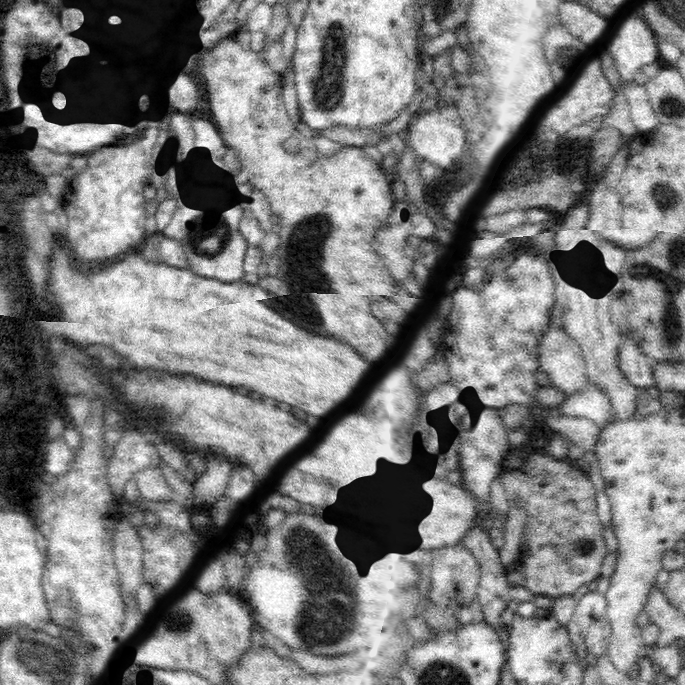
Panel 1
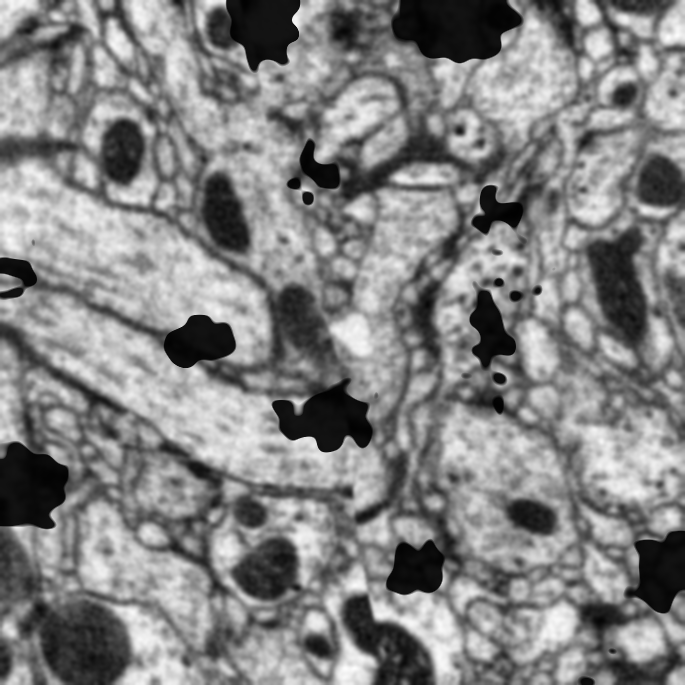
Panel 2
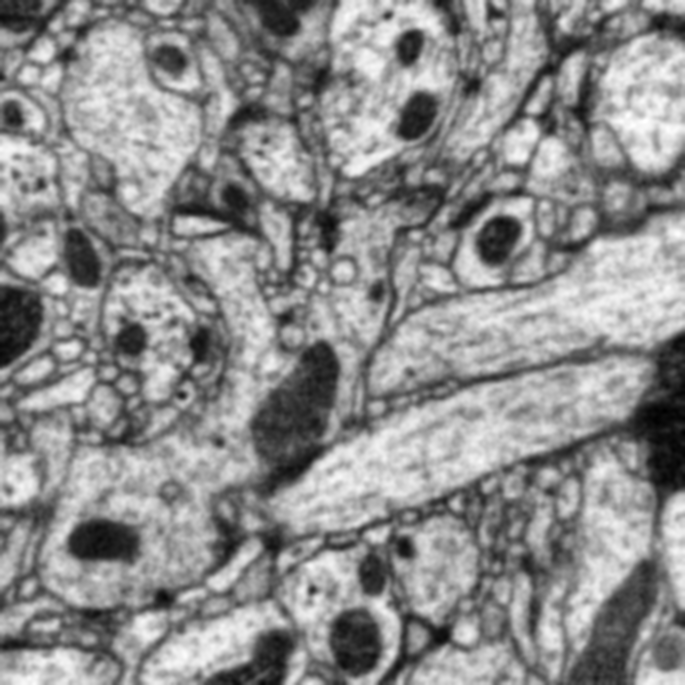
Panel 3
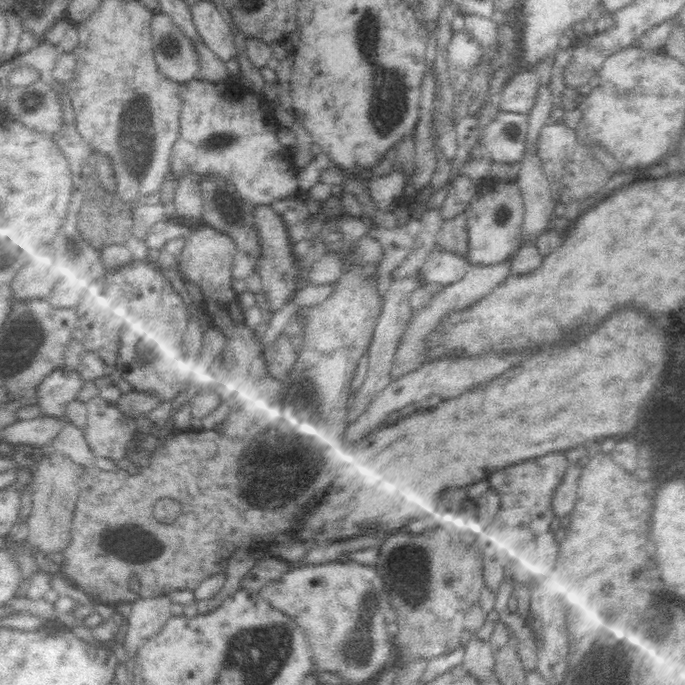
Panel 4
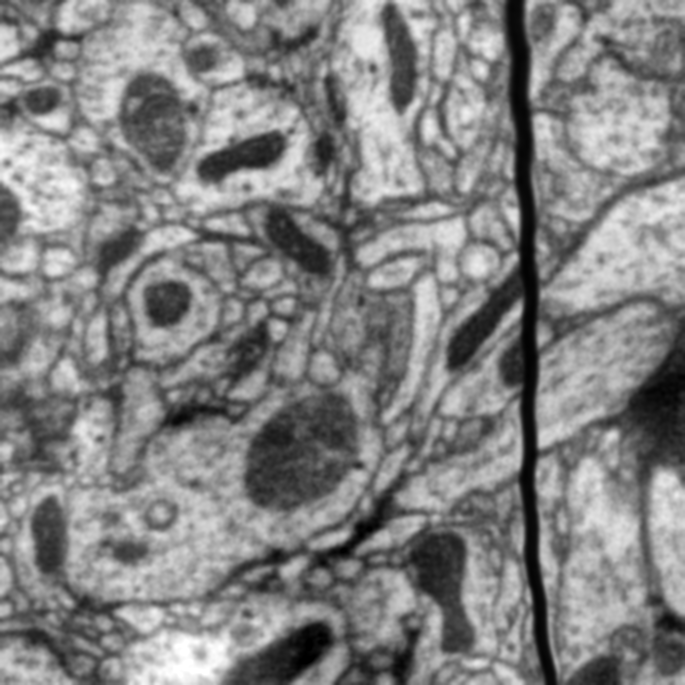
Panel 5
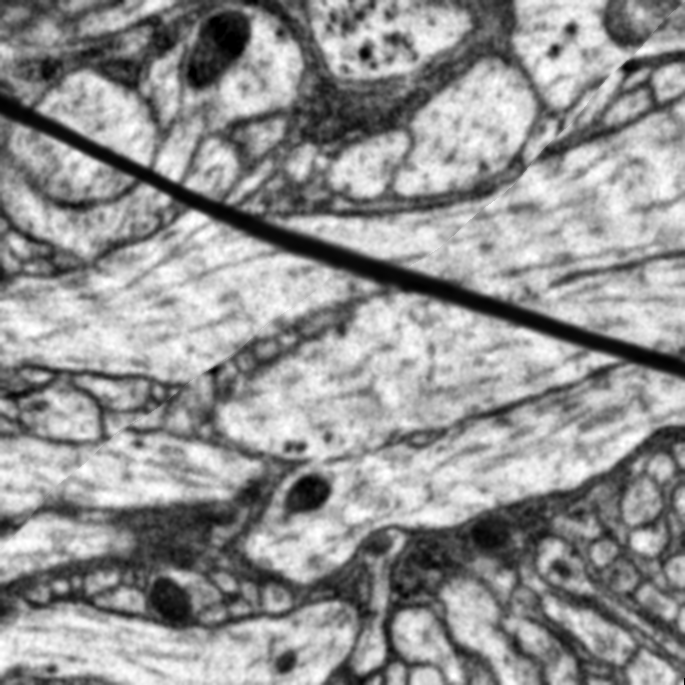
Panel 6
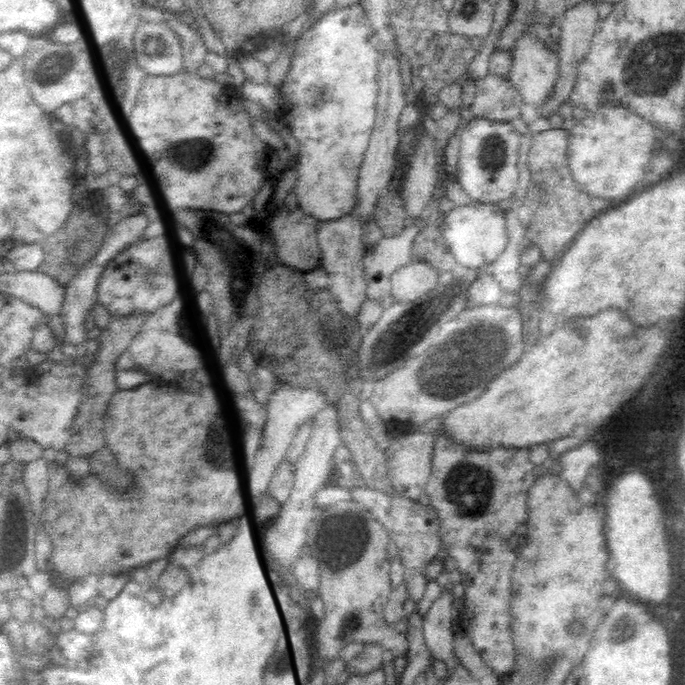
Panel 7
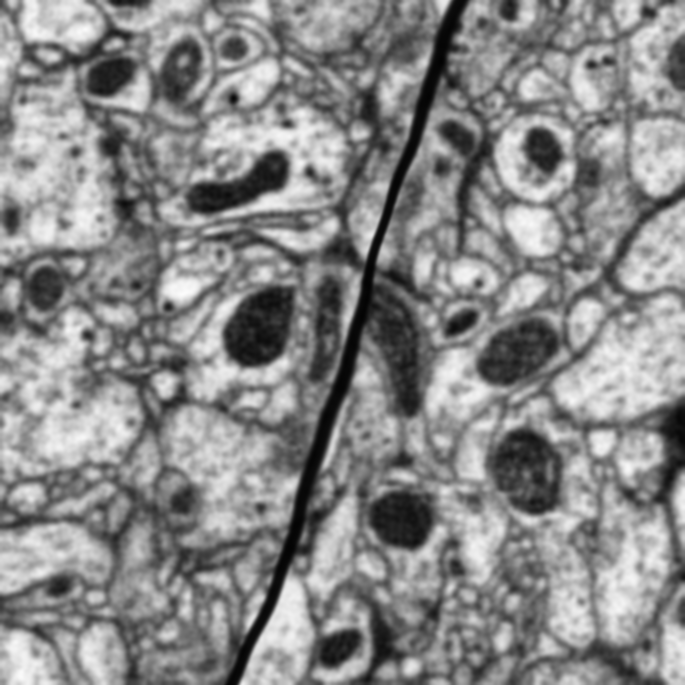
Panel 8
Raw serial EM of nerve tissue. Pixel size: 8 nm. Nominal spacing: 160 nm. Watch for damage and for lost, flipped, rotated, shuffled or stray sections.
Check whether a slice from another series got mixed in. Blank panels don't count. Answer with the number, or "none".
6

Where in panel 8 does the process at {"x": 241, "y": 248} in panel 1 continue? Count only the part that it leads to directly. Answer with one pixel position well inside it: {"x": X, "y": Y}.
{"x": 533, "y": 232}

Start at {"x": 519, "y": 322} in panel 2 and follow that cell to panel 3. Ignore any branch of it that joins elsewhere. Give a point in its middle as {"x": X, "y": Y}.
{"x": 76, "y": 389}

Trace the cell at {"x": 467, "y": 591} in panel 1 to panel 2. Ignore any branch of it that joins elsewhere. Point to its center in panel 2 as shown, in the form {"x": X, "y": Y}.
{"x": 413, "y": 531}

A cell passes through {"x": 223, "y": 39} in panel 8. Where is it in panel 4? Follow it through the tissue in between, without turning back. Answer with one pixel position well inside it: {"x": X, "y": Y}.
{"x": 175, "y": 58}

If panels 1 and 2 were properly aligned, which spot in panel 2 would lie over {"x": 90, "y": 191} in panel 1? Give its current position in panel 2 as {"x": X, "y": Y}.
{"x": 2, "y": 84}

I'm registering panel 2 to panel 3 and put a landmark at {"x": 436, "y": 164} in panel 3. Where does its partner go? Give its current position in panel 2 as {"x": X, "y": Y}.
{"x": 187, "y": 79}

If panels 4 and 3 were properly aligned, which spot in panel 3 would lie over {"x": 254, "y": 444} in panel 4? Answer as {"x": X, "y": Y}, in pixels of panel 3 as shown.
{"x": 256, "y": 418}

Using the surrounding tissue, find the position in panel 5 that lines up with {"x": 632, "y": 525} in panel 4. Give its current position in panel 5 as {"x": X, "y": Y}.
{"x": 624, "y": 538}

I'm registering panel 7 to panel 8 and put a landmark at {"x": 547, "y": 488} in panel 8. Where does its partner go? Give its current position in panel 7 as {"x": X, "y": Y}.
{"x": 487, "y": 501}

